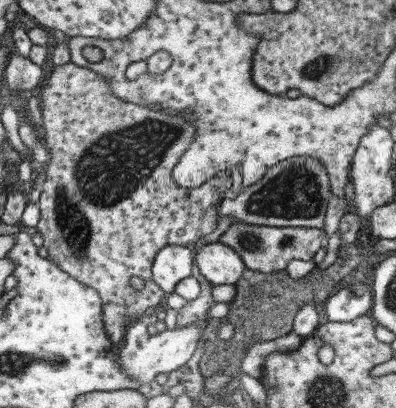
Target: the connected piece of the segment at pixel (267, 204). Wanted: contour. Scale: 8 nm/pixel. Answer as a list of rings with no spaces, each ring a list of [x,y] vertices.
[[[301,155],[277,162],[261,177],[261,180],[244,187],[239,195],[224,196],[219,204],[218,214],[225,218],[229,216],[231,222],[243,222],[255,226],[323,228],[327,210],[332,206],[334,199],[327,167],[323,167],[323,163],[315,157]]]

